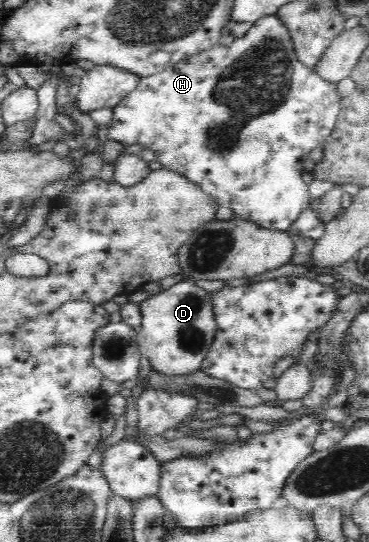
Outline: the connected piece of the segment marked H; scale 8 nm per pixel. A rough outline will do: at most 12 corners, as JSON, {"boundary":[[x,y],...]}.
{"boundary":[[277,18],[143,76],[106,138],[287,230],[337,81]]}

